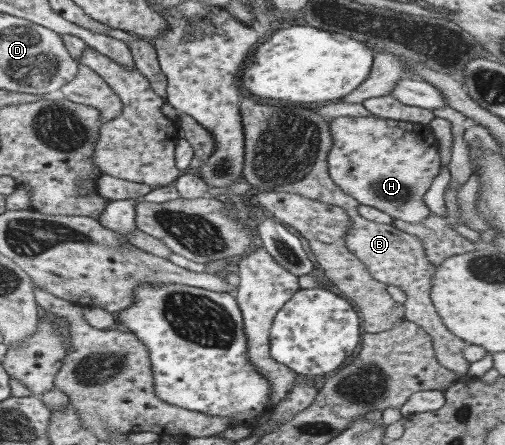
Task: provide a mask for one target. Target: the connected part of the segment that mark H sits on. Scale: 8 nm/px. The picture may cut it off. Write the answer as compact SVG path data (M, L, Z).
M339 116L328 119L328 122L332 143L326 154L326 163L328 175L335 186L358 204L380 210L392 220L411 224L423 222L430 213L423 203L423 194L433 187L440 166L437 142L428 126L373 116Z

